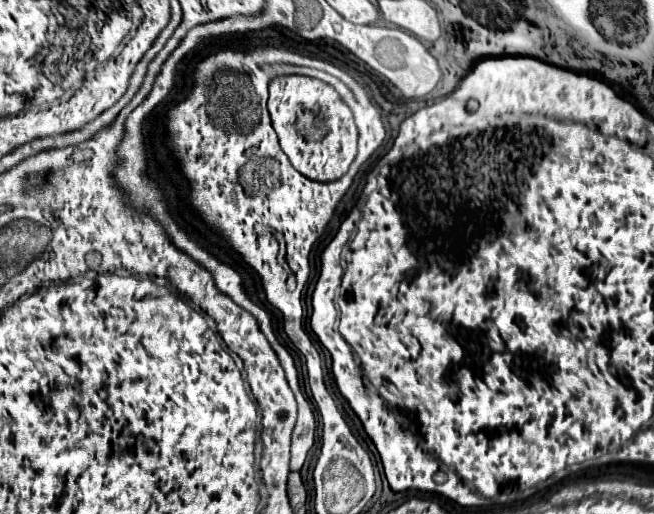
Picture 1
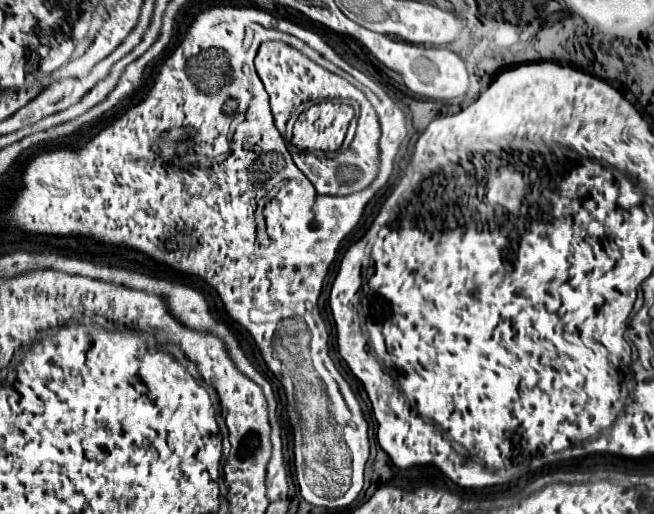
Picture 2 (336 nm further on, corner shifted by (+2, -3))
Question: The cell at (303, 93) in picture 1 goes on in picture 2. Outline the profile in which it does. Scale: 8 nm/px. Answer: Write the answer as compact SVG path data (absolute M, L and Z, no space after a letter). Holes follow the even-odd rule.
M269 41L259 47L259 53L255 57L255 69L265 85L265 91L269 93L270 108L277 129L286 129L287 121L291 119L291 113L295 111L295 107L305 103L305 109L301 111L302 115L294 124L289 147L291 147L291 157L295 165L313 183L317 193L349 195L349 193L365 189L377 173L377 153L379 153L377 149L379 121L367 97L345 79L325 71L323 67L307 59L297 49L279 41ZM331 97L347 97L347 99L331 99ZM352 120L357 121L355 139L351 141L347 151L333 153L342 146Z

